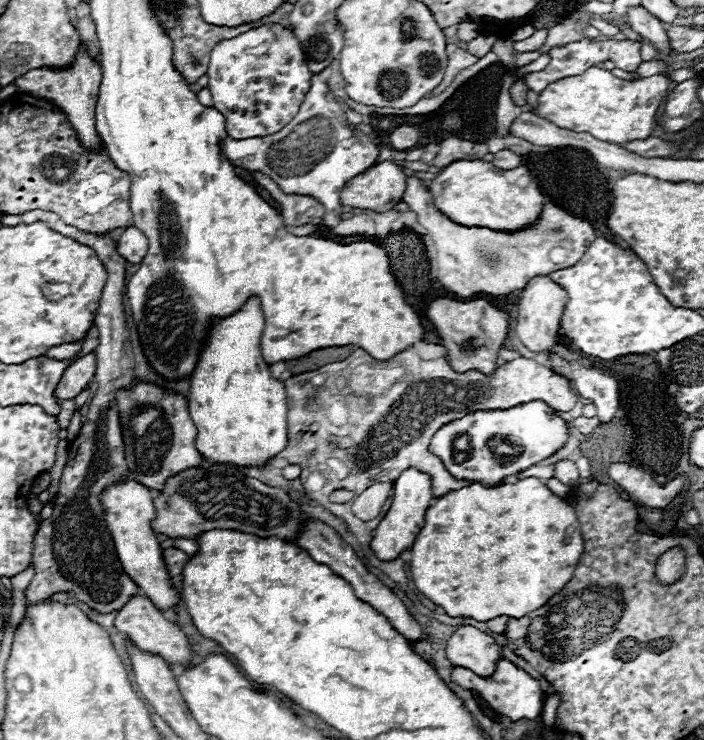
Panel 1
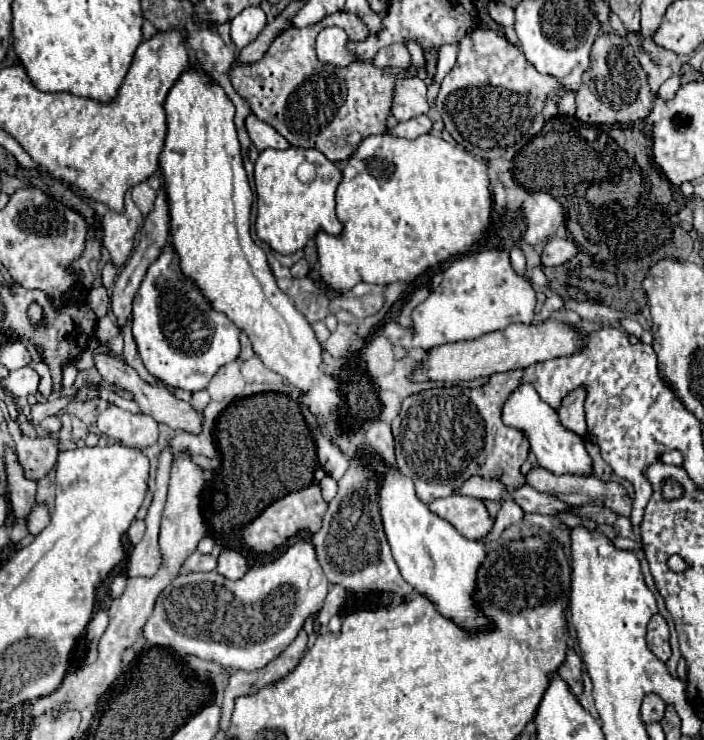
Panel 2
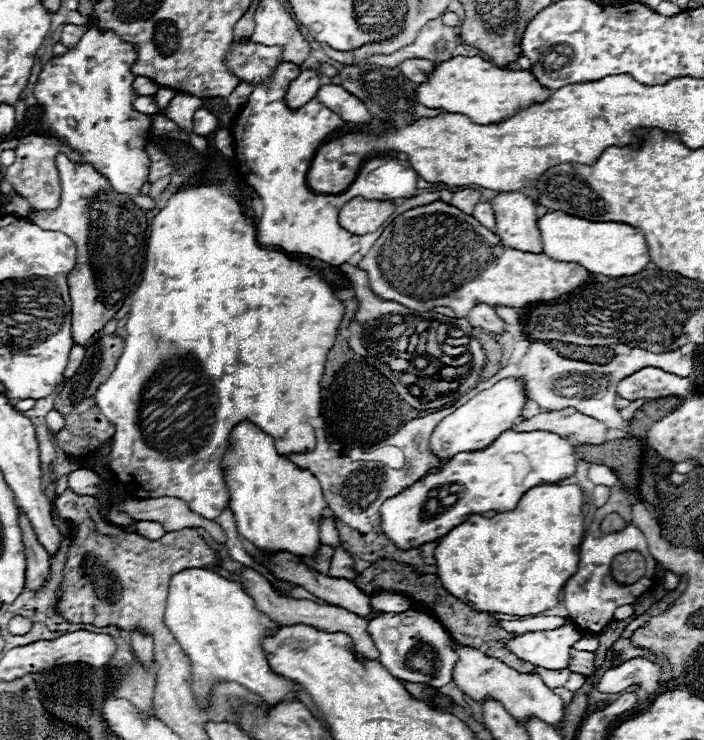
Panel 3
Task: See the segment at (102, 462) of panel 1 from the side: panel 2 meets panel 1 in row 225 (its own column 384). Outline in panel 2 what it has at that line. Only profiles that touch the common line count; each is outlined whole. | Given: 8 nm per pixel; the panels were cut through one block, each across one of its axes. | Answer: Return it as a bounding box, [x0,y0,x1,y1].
[372,44,410,72]

